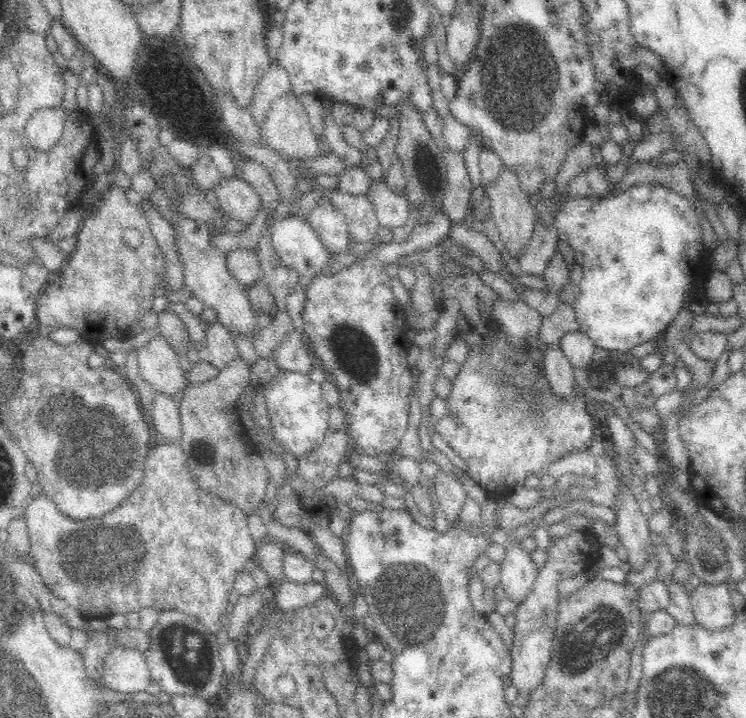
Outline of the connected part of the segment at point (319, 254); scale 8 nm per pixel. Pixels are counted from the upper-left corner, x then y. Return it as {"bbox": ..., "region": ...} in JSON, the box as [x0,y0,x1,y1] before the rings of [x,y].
{"bbox":[268,216,332,279],"region":[[[293,216],[273,220],[268,227],[270,232],[270,246],[282,266],[296,270],[301,279],[319,279],[318,272],[332,262],[330,253],[326,251],[324,243],[311,227],[311,224],[302,216]]]}

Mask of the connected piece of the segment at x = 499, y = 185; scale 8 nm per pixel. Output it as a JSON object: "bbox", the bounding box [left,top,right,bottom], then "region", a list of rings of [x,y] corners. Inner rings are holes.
{"bbox":[485,168,537,257],"region":[[[506,168],[498,174],[496,180],[486,184],[485,199],[489,198],[491,220],[496,224],[506,250],[516,257],[516,254],[520,254],[532,238],[537,223],[534,204],[528,200],[528,196],[524,193],[517,174]]]}

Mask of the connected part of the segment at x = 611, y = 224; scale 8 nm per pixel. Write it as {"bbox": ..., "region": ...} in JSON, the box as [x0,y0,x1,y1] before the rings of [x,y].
{"bbox":[553,183,711,352],"region":[[[650,183],[631,186],[629,189],[625,189],[625,191],[620,190],[616,196],[610,196],[610,198],[599,198],[596,195],[584,196],[584,198],[566,195],[563,198],[562,204],[557,209],[553,220],[556,238],[570,246],[573,252],[581,252],[583,255],[582,279],[578,285],[579,296],[572,306],[575,309],[575,316],[580,326],[580,331],[586,334],[597,348],[631,352],[636,346],[650,342],[654,343],[661,339],[667,327],[675,320],[682,308],[682,302],[684,302],[692,288],[696,289],[696,291],[692,294],[691,299],[696,298],[696,296],[703,296],[701,294],[703,282],[706,280],[707,272],[711,269],[706,269],[705,258],[702,256],[702,250],[705,250],[706,247],[702,243],[702,234],[700,233],[700,224],[698,223],[698,214],[700,214],[698,208],[701,210],[702,202],[696,199],[696,197],[688,200],[688,198],[674,193],[665,185],[652,186]]]}

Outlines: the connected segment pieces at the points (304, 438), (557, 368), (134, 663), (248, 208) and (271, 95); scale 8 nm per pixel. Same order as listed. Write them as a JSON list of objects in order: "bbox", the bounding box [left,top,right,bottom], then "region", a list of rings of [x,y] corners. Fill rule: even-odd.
[{"bbox":[258,371,331,460],"region":[[[279,371],[275,378],[258,386],[260,388],[264,392],[270,422],[269,431],[276,443],[297,460],[318,452],[329,427],[328,414],[331,410],[322,398],[321,385],[312,381],[309,375]]]},{"bbox":[545,342,575,397],"region":[[[560,342],[548,345],[545,355],[546,381],[554,394],[560,397],[572,397],[575,392],[574,368],[560,349]]]},{"bbox":[102,646,151,694],"region":[[[112,646],[102,664],[104,686],[117,694],[146,691],[151,682],[145,654],[132,646]]]},{"bbox":[212,176,261,222],"region":[[[238,176],[222,179],[212,193],[216,197],[219,209],[234,220],[250,222],[261,207],[256,190]]]},{"bbox":[249,62,291,126],"region":[[[279,62],[271,63],[262,80],[256,85],[255,93],[251,100],[249,109],[254,123],[257,126],[260,125],[264,121],[270,102],[276,100],[278,96],[288,94],[291,91],[287,72],[281,67]]]}]

